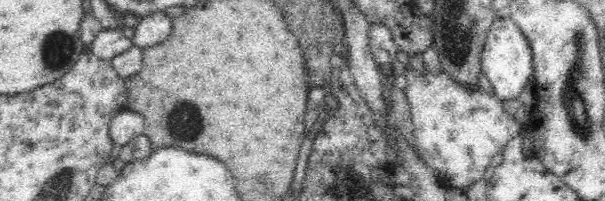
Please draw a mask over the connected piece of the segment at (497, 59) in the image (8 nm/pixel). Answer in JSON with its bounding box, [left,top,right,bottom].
[480,16,532,102]

